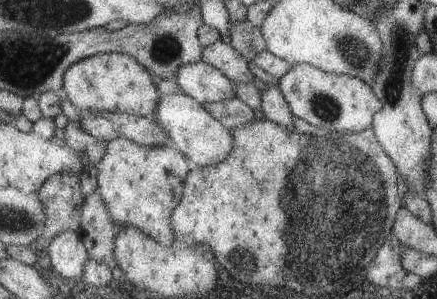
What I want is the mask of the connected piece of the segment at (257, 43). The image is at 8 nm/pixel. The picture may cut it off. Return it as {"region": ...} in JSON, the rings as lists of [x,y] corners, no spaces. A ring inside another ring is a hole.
{"region":[[[248,18],[244,21],[229,22],[229,34],[232,48],[247,61],[254,60],[256,54],[267,49],[261,28],[254,26]]]}

